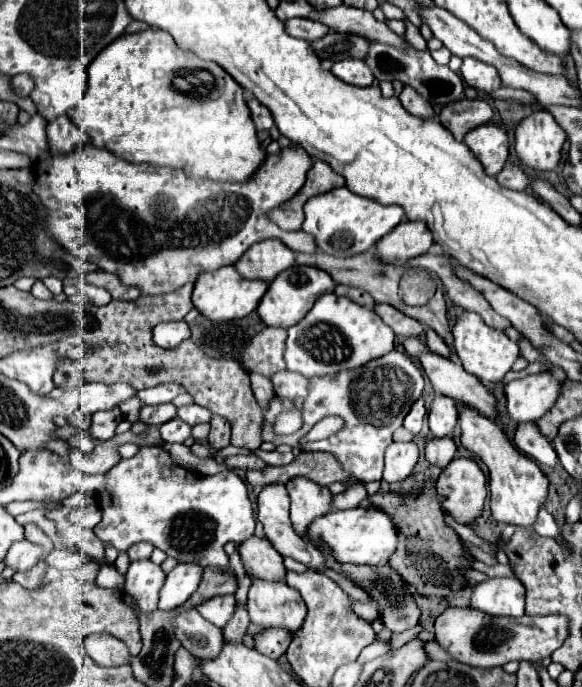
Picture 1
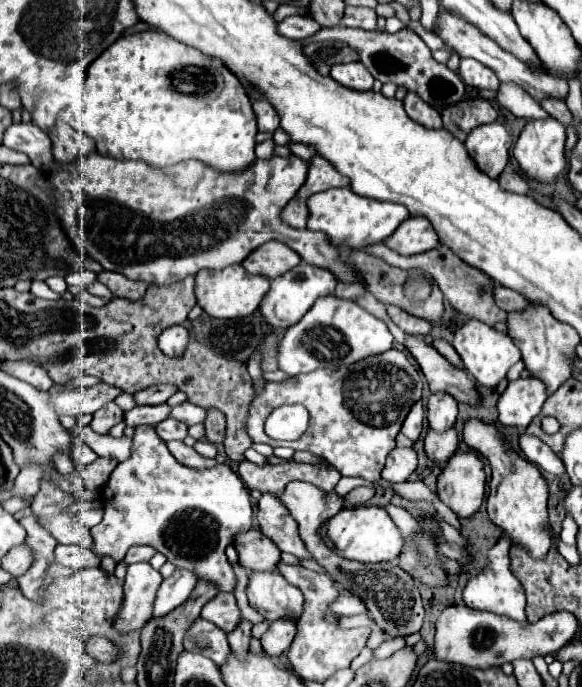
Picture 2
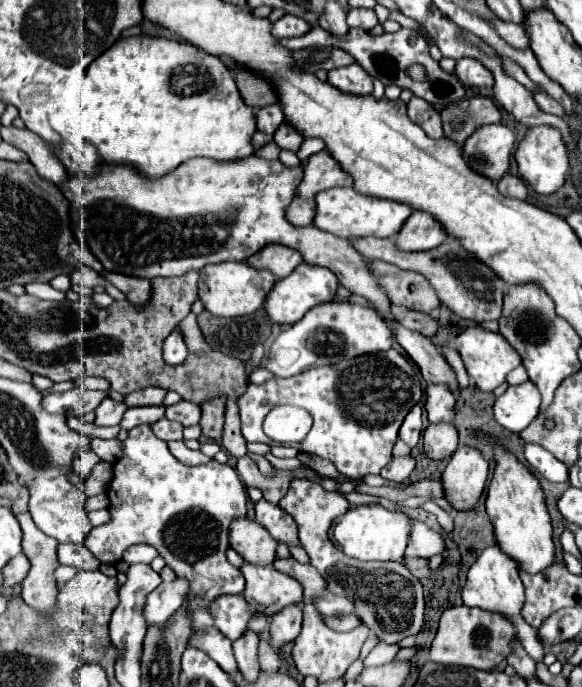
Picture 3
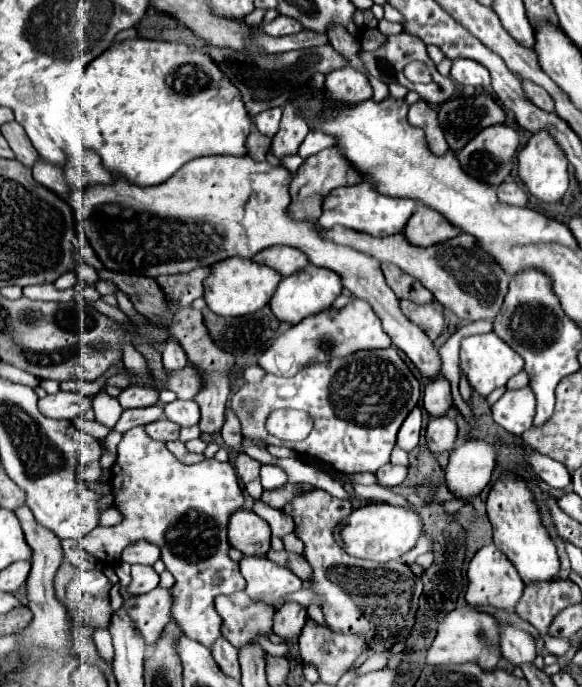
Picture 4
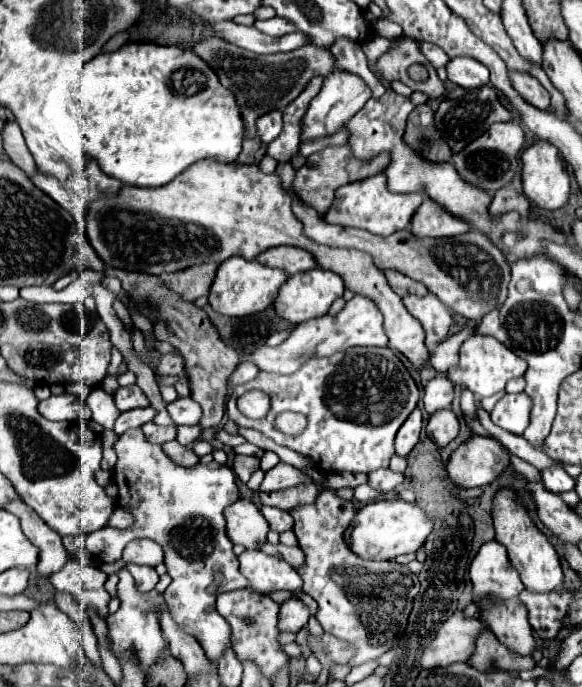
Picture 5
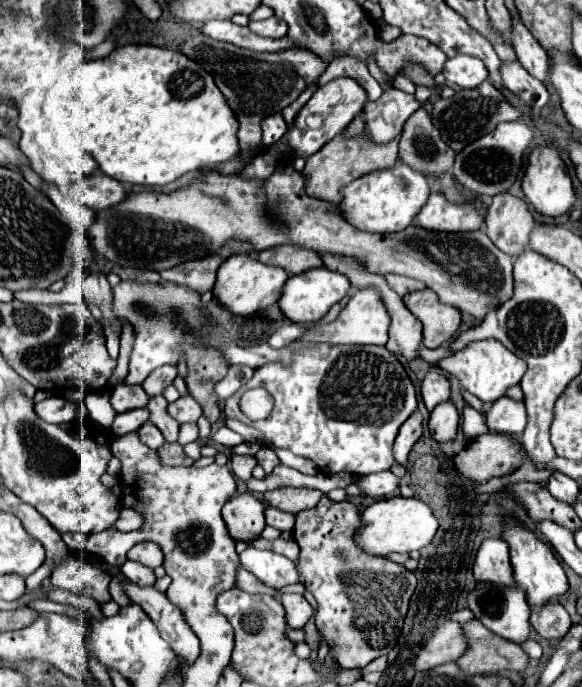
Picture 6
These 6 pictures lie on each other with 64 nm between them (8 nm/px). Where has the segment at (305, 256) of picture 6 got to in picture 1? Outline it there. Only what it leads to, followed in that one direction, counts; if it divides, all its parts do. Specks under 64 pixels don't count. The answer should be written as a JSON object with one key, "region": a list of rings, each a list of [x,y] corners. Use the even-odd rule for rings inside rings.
{"region":[[[262,240],[260,244],[248,248],[248,252],[244,252],[234,266],[248,280],[256,278],[270,282],[278,272],[290,268],[294,260],[296,254],[280,240]]]}

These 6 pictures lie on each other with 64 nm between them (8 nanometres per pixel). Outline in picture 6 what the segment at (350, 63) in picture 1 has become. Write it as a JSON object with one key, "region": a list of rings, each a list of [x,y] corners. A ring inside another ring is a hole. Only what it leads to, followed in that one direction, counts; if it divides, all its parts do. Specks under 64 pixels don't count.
{"region":[[[340,76],[336,80],[330,80],[328,84],[320,86],[314,96],[308,100],[308,104],[300,110],[298,118],[294,120],[290,132],[288,132],[288,146],[292,146],[292,156],[308,158],[314,152],[318,152],[324,142],[332,140],[336,134],[340,134],[362,110],[366,102],[366,92],[356,84],[356,80]]]}

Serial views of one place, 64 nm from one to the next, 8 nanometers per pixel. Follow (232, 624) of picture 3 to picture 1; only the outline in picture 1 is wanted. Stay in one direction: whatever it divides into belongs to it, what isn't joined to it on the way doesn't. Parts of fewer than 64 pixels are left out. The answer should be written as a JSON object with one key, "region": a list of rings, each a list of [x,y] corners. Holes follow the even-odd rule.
{"region":[[[228,594],[228,596],[214,596],[212,600],[204,600],[204,604],[200,604],[198,612],[208,620],[212,622],[214,626],[218,628],[224,628],[226,622],[232,618],[234,614],[234,596]]]}

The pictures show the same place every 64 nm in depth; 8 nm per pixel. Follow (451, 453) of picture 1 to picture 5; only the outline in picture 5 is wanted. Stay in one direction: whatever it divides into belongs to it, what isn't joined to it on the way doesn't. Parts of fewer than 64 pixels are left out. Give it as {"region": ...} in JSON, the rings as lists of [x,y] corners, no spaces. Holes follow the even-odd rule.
{"region":[[[440,410],[430,416],[428,420],[428,436],[438,444],[438,446],[448,446],[456,436],[458,436],[458,418],[454,416],[452,410]]]}

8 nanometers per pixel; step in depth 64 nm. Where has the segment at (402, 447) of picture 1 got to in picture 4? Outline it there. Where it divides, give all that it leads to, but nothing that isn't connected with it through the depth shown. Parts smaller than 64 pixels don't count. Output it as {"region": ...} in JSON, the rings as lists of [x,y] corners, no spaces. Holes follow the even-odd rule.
{"region":[[[386,464],[384,468],[380,468],[376,472],[376,476],[378,476],[378,482],[382,486],[398,486],[408,476],[408,468],[406,466],[396,466],[396,464]]]}

